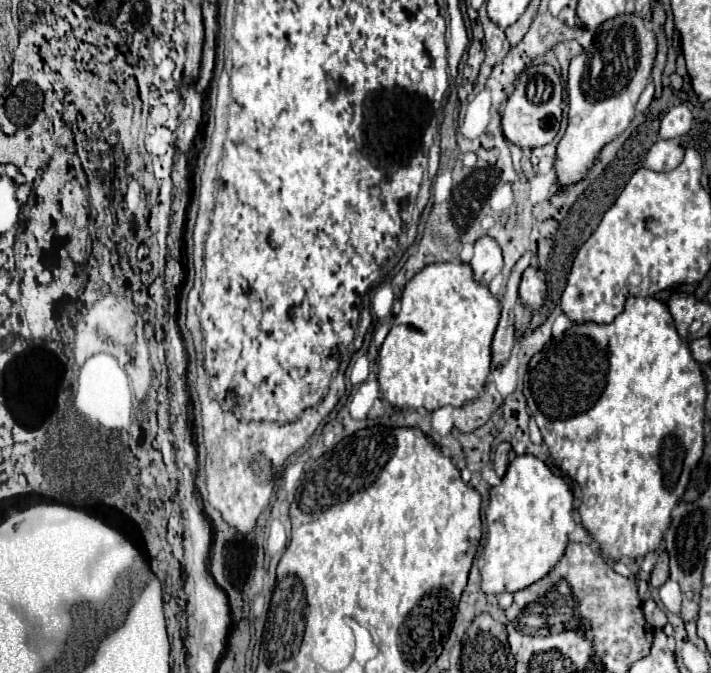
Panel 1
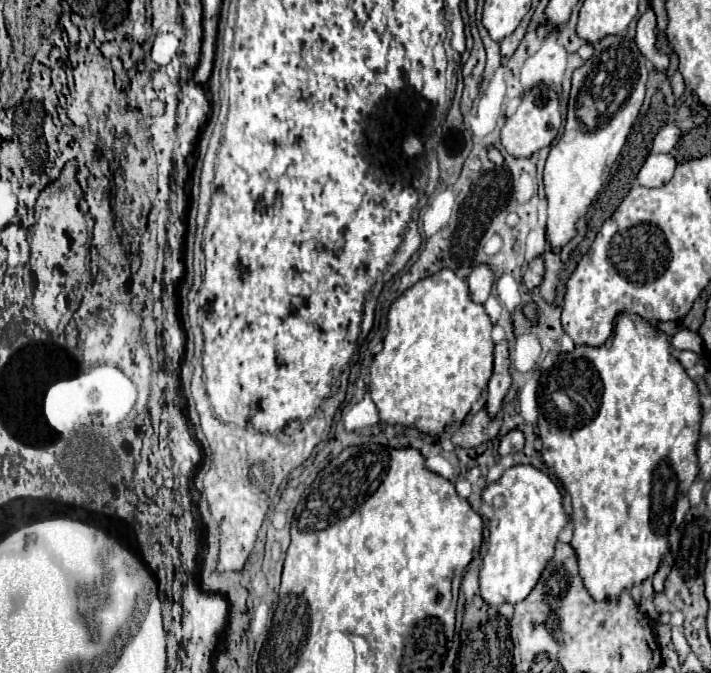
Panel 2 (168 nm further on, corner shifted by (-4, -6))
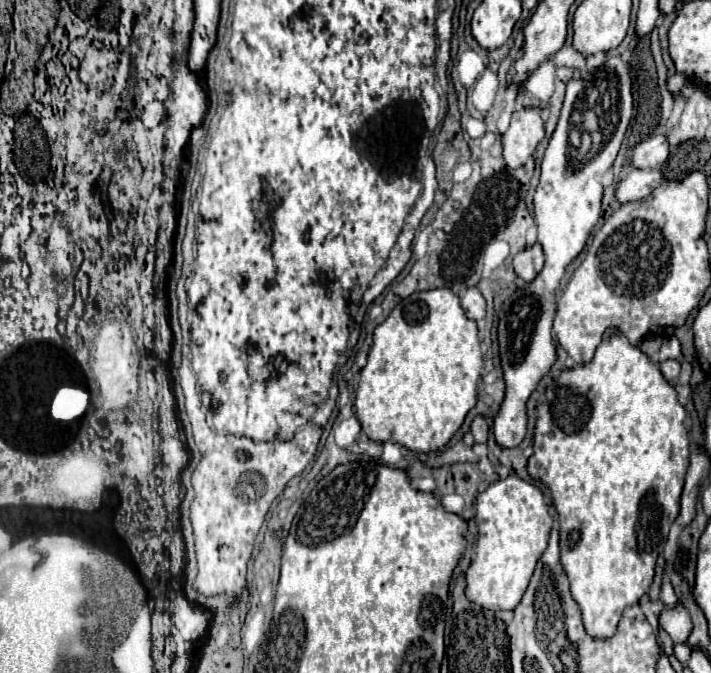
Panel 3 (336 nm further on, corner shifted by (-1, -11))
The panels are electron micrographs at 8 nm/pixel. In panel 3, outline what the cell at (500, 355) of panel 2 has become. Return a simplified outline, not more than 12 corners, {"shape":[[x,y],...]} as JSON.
{"shape":[[481,415],[473,419],[475,443],[487,443],[489,427]]}

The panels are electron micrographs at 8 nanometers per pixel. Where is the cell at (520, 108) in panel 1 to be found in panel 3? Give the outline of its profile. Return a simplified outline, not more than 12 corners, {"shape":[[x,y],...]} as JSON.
{"shape":[[539,109],[513,113],[503,157],[523,167],[543,137]]}

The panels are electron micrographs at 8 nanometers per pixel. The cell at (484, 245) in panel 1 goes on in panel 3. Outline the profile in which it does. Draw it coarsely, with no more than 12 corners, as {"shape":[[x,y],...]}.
{"shape":[[475,287],[461,297],[465,315],[473,321],[485,317],[485,299]]}

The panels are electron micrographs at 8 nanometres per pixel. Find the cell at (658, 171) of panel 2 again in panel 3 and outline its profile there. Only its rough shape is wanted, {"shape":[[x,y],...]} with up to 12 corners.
{"shape":[[631,169],[619,181],[615,199],[645,199],[661,183],[659,169]]}

